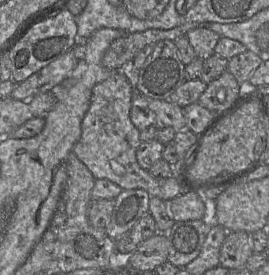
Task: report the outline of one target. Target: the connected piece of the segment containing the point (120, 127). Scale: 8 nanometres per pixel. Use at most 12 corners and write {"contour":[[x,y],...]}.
{"contour":[[115,71],[92,89],[72,153],[97,179],[164,201],[176,177],[140,167],[132,87]]}

